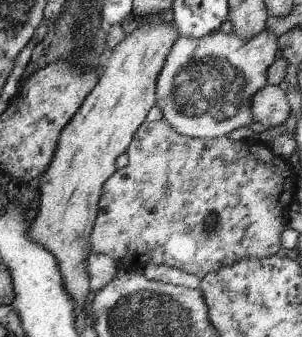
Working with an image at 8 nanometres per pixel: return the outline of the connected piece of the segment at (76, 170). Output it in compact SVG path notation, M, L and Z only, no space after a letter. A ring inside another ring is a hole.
M170 17L139 21L138 29L112 50L109 67L104 69L81 109L61 131L53 163L39 177L41 201L27 235L55 255L63 287L67 287L71 299L75 299L77 317L85 315L85 301L91 293L88 263L93 249L89 245L89 235L97 225L100 209L97 203L100 203L106 182L117 173L117 157L129 149L149 109L156 105L158 75L174 41L179 38L178 27L169 20Z

